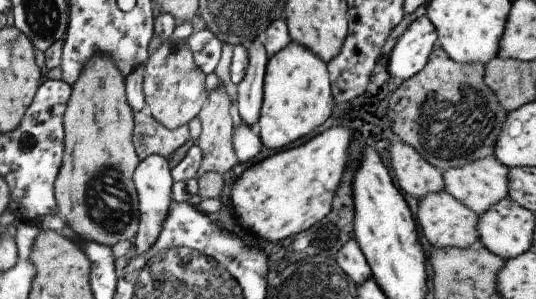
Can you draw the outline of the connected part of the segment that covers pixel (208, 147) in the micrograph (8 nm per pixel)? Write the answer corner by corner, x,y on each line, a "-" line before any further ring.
220,82
217,89
208,92
207,102
196,116
201,123
201,133
197,137
195,146
201,149
202,159
194,179
198,179
201,175
208,172
219,173
223,176
227,171
231,171
235,167
235,163
238,163
233,152
233,145
231,145
233,125
229,109
231,109
231,101

